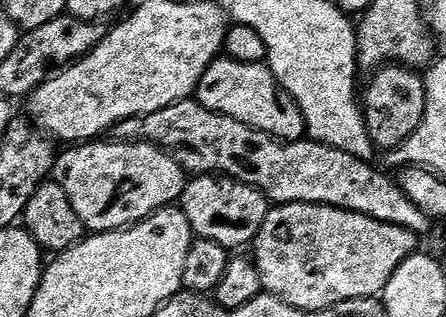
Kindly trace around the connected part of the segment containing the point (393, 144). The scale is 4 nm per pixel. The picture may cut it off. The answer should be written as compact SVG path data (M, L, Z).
M394 63L374 70L370 77L367 90L361 93L363 122L367 125L367 133L376 150L397 149L411 138L413 131L417 131L425 115L427 87L424 78L416 70Z

